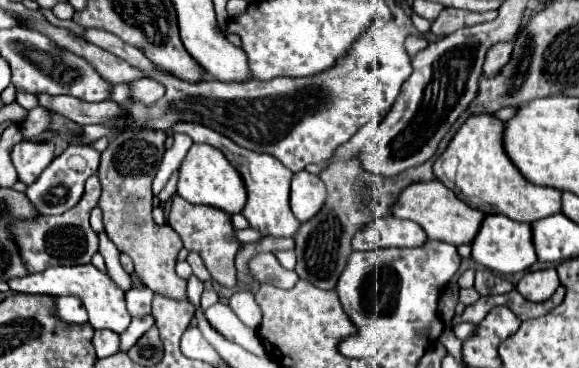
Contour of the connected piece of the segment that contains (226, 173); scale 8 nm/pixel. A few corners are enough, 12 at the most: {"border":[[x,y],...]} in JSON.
{"border":[[192,144],[178,196],[238,214],[240,174],[210,144]]}

